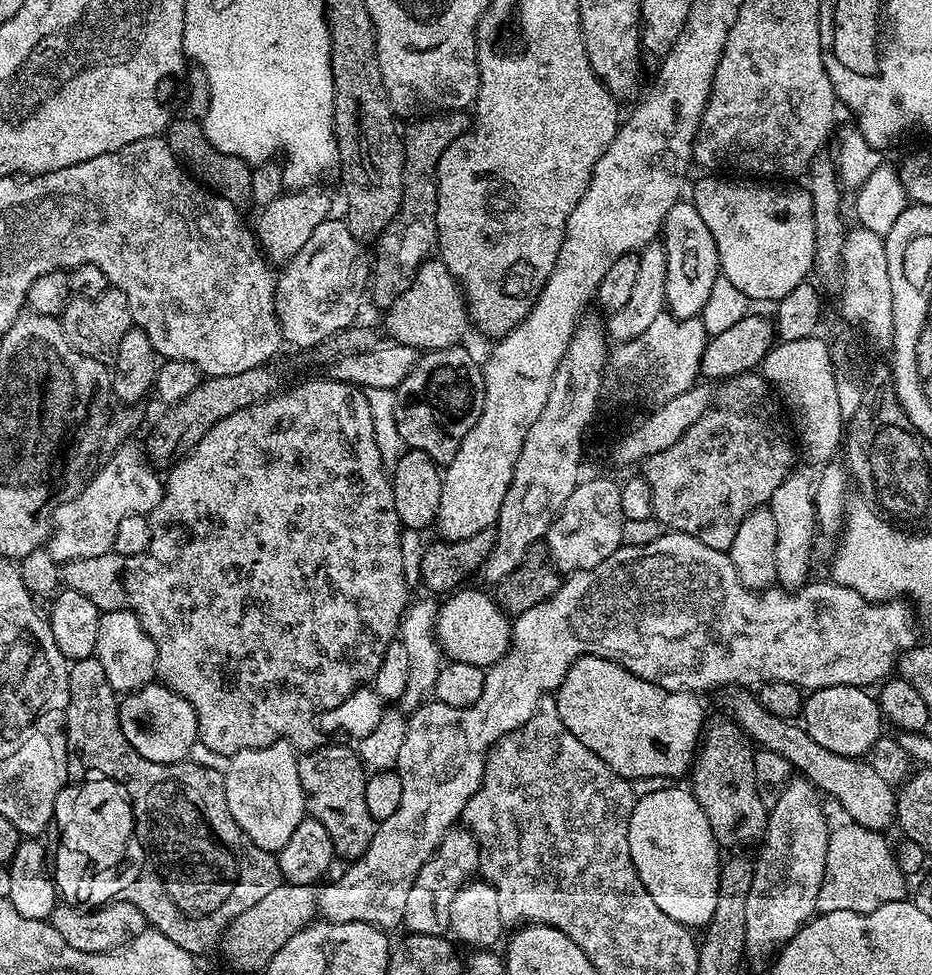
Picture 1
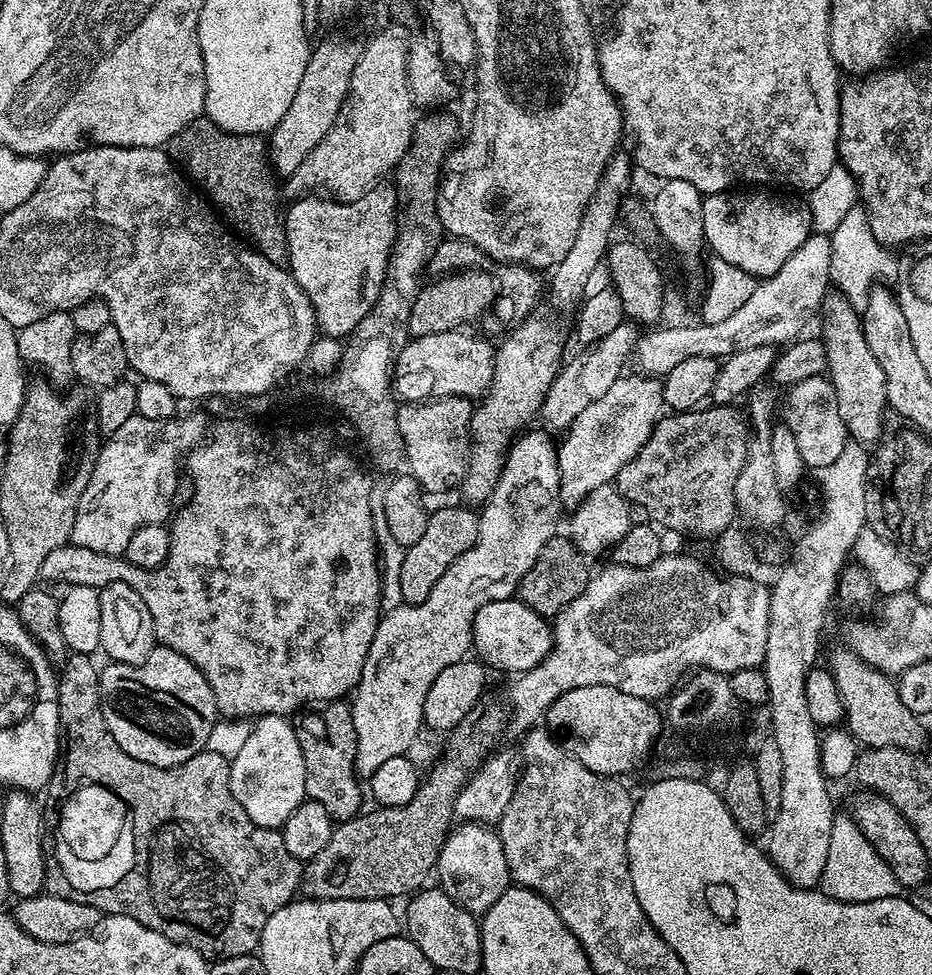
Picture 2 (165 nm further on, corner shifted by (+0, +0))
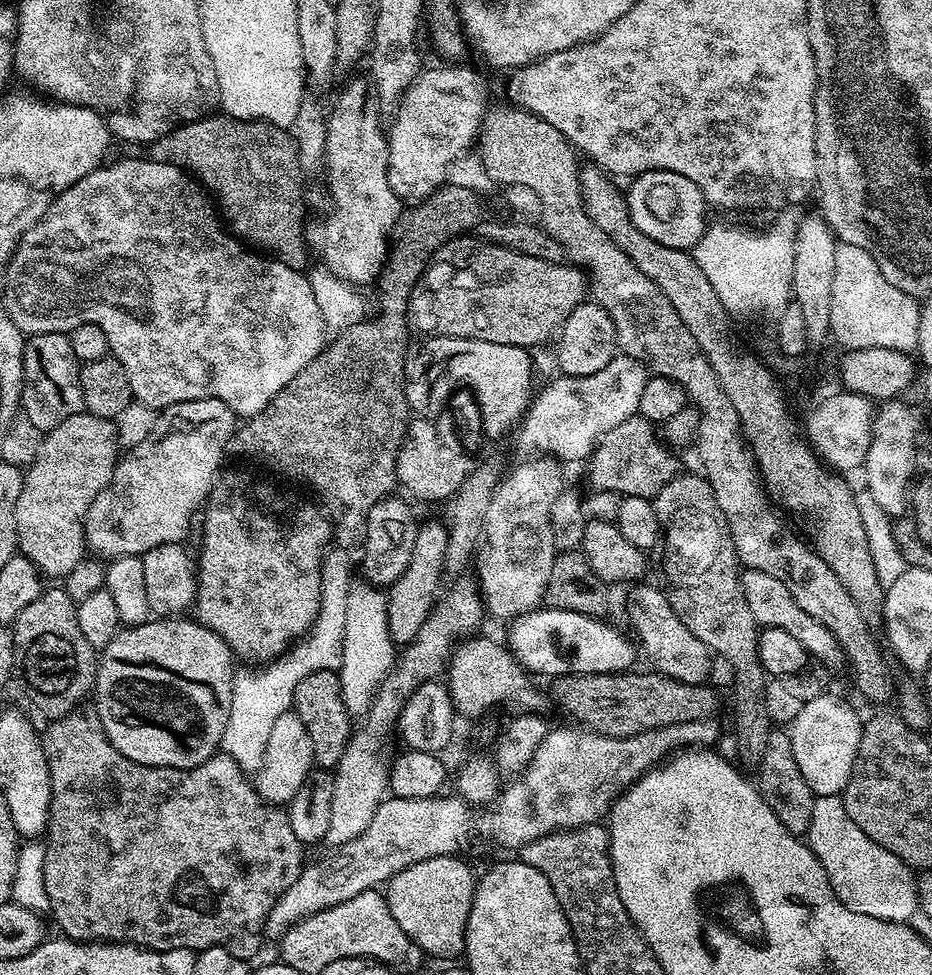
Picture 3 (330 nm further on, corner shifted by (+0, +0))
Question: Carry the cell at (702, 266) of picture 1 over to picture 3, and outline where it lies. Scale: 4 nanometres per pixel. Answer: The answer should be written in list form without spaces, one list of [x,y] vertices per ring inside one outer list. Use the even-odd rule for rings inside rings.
[[[643,172],[629,184],[632,185],[628,192],[626,188],[628,213],[634,226],[638,226],[646,238],[654,238],[654,242],[662,242],[662,246],[685,250],[693,248],[698,238],[702,238],[706,227],[706,205],[703,194],[694,182],[690,182],[690,178],[682,178],[682,174],[673,172]]]

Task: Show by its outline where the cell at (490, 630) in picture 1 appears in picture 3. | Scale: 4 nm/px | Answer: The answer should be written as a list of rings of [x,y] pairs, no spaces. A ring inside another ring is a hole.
[[[541,606],[533,612],[527,612],[524,616],[517,616],[511,621],[508,632],[506,647],[515,656],[518,663],[529,673],[537,672],[540,676],[555,678],[557,676],[586,674],[610,674],[611,672],[627,672],[633,667],[632,664],[638,660],[638,648],[635,643],[624,640],[616,628],[611,628],[608,624],[603,624],[603,619],[586,614],[578,614],[570,610],[558,610]]]

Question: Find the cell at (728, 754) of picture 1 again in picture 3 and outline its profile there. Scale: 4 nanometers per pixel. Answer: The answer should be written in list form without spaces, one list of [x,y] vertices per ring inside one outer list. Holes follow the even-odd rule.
[[[636,582],[627,589],[628,592],[628,618],[633,628],[640,635],[639,647],[642,656],[649,660],[651,667],[657,673],[677,679],[678,682],[690,684],[703,684],[707,681],[712,665],[713,653],[690,630],[686,630],[686,622],[674,614],[668,597],[655,583]]]

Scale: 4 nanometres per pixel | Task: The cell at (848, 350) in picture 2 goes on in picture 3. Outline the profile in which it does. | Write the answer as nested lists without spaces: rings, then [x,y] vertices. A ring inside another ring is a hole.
[[[897,398],[895,400],[885,400],[875,409],[872,418],[872,437],[870,438],[870,450],[866,450],[866,458],[864,459],[864,466],[862,475],[864,475],[864,484],[867,495],[874,498],[874,502],[878,502],[878,506],[882,506],[882,510],[886,510],[886,514],[893,518],[899,518],[909,511],[910,508],[910,485],[913,483],[914,475],[912,471],[916,468],[916,416],[915,411],[903,399]]]

